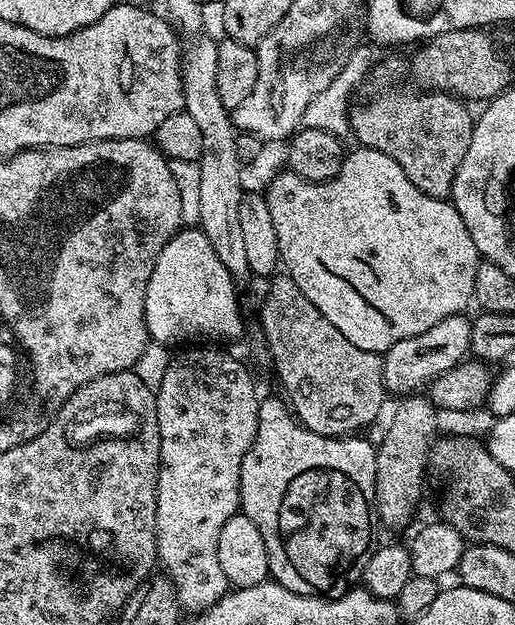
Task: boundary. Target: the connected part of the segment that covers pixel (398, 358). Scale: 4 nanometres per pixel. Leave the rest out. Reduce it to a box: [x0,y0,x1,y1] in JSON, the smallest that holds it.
[383,313,471,397]

